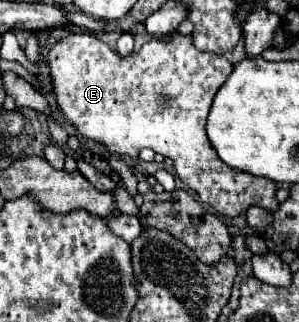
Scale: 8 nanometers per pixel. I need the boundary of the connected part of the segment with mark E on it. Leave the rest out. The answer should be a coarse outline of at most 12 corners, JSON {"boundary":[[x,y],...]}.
{"boundary":[[179,30],[119,58],[49,50],[57,104],[119,156],[151,148],[217,214],[277,212],[277,184],[205,134],[231,74]]}

